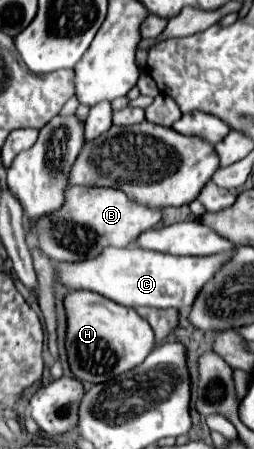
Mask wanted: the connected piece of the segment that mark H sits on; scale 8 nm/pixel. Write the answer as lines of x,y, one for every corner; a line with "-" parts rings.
70,291
64,297
66,355
70,371
86,383
104,383
110,375
134,369
154,347
152,327
130,307
118,305
92,291

